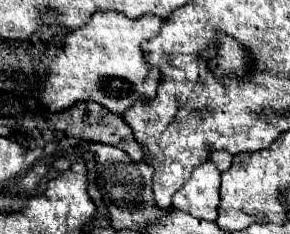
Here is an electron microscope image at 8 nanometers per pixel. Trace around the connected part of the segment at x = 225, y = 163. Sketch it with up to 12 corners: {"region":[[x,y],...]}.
{"region":[[213,151],[209,161],[223,173],[231,167],[231,153]]}

